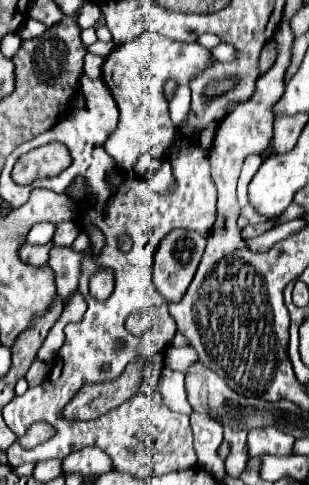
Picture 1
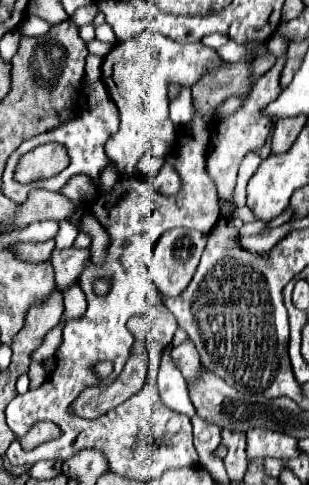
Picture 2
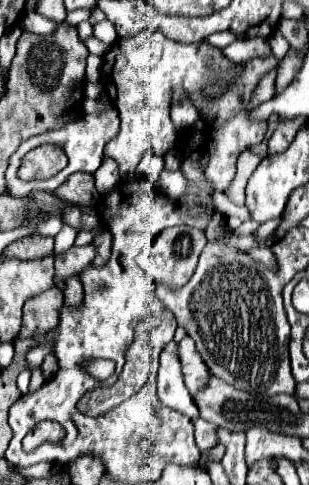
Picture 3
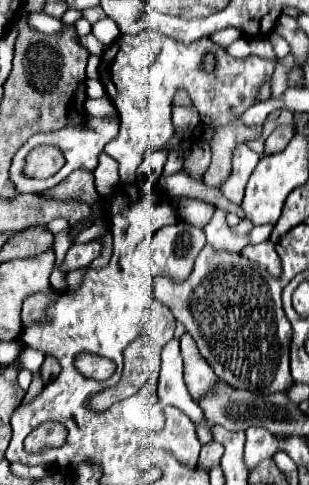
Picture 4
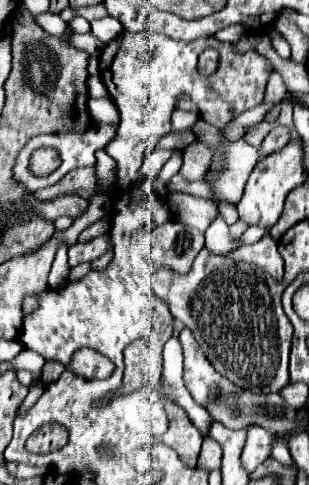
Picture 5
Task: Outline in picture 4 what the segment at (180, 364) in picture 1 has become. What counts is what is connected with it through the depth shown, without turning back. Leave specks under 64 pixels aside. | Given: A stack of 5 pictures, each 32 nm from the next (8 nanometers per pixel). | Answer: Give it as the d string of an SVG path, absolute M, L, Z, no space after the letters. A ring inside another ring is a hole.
M188 332L182 334L180 348L184 356L184 382L192 398L200 402L200 396L204 396L204 392L208 392L208 388L212 388L212 384L220 378L212 372L212 366L204 360L204 356L200 356L200 350Z

